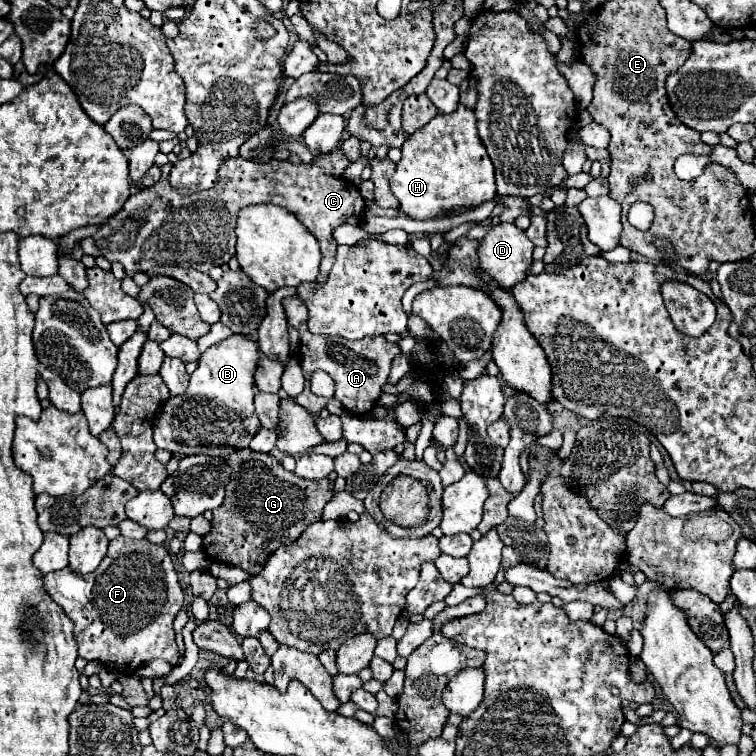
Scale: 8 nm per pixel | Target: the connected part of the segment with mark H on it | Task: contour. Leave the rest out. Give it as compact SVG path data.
M458 104L456 112L448 116L436 114L428 124L410 134L390 182L400 208L414 220L430 220L454 206L480 206L492 200L496 196L494 168L476 132L474 110Z

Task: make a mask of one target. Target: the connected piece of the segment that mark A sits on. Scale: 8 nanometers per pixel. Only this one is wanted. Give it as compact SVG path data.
M290 296L282 304L284 304L286 316L288 316L288 324L292 324L300 332L300 366L302 366L302 372L304 372L304 378L306 378L304 392L298 394L294 400L302 408L306 408L310 416L318 418L322 408L326 406L326 398L320 398L310 390L310 376L316 370L324 370L336 382L334 396L342 402L342 406L356 416L368 414L374 408L374 404L376 404L376 400L382 392L382 386L386 384L386 380L390 376L392 360L402 356L402 350L398 348L398 344L386 342L384 336L372 336L372 338L366 336L366 338L360 338L360 340L354 340L354 342L342 340L338 336L316 336L316 334L308 332L308 324L306 324L308 310L298 296Z

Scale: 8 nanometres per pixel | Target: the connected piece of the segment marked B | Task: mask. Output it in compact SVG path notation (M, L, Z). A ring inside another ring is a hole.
M232 336L214 346L210 346L198 360L198 368L190 376L190 384L184 394L172 396L160 408L156 426L154 426L154 442L158 448L164 448L172 454L188 456L188 454L202 454L206 446L230 446L230 448L246 448L260 428L260 422L254 414L254 370L260 358L258 344L248 340L246 336Z

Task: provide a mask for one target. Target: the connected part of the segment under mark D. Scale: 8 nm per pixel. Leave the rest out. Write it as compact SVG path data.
M498 222L498 224L490 226L488 234L480 240L478 258L480 258L482 270L486 274L490 274L492 280L496 280L502 288L510 290L514 284L522 282L526 278L526 272L532 264L532 250L534 250L534 244L528 240L524 230L520 230L516 224Z

